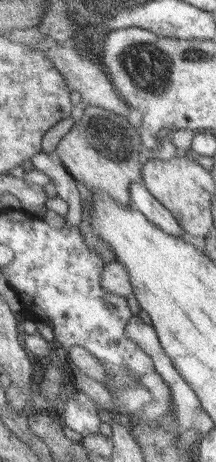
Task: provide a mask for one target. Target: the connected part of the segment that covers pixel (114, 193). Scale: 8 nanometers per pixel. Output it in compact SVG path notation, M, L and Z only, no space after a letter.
M87 106L81 119L59 141L55 153L72 177L89 191L105 191L119 205L131 206L129 187L133 183L142 183L141 166L146 156L143 137L136 125L132 126L127 118L106 109Z

